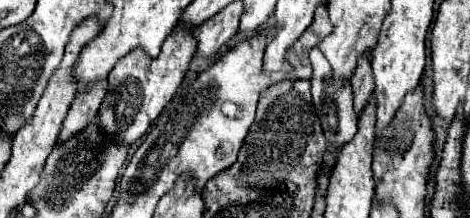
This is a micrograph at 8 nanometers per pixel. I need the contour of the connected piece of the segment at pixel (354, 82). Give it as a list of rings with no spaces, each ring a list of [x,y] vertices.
[[[368,55],[358,59],[358,69],[356,69],[354,77],[350,79],[350,85],[354,91],[354,111],[356,111],[356,115],[360,115],[364,111],[364,107],[368,105],[372,91],[374,91],[374,77],[372,77],[372,69],[368,63]]]

